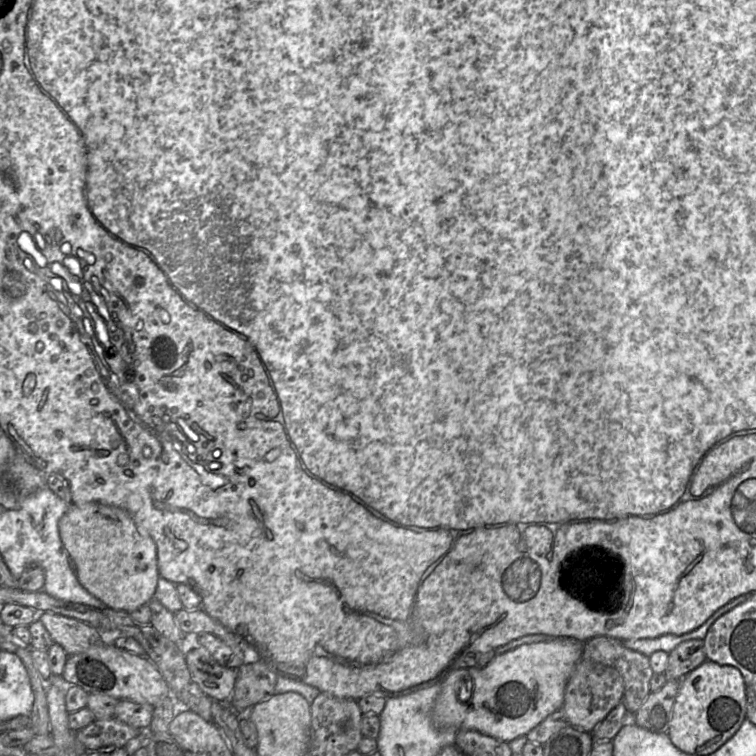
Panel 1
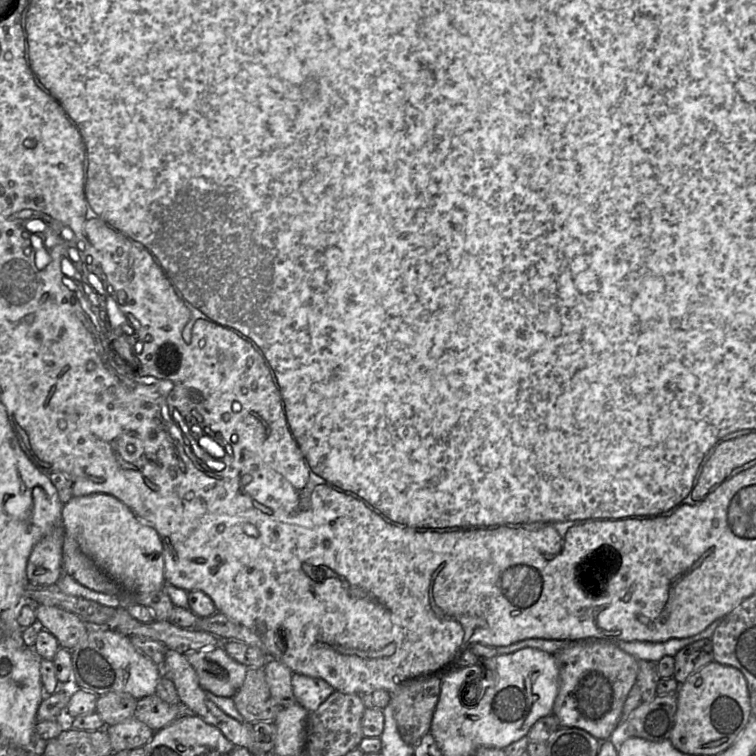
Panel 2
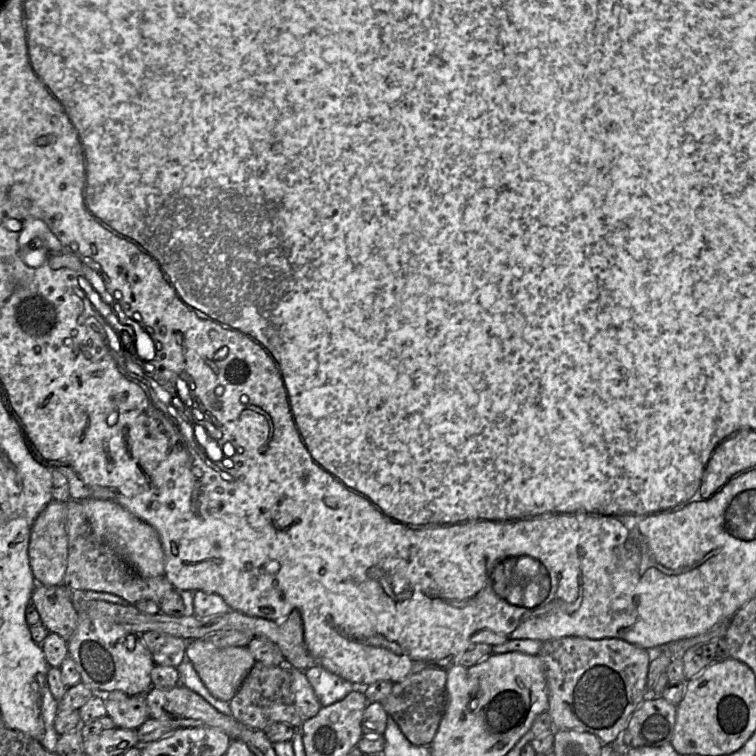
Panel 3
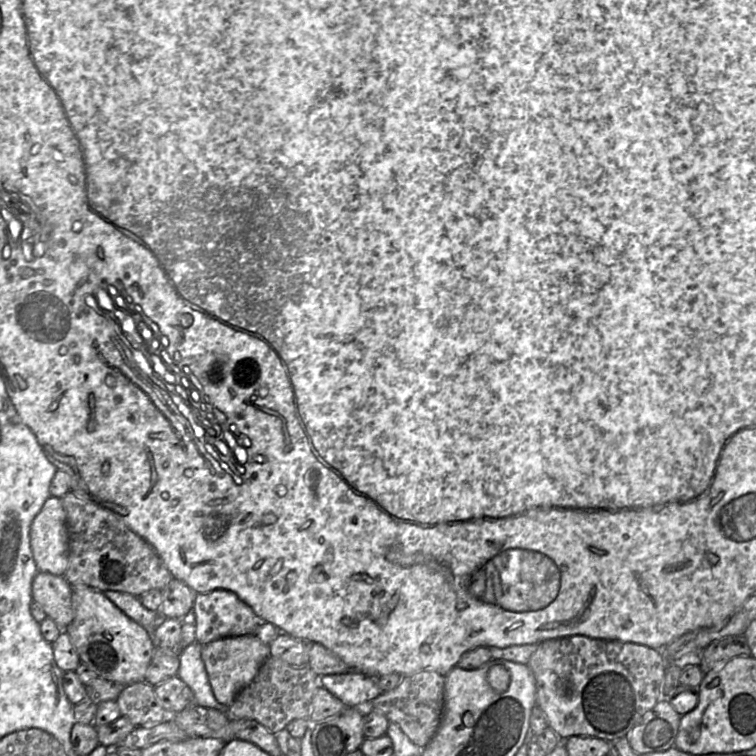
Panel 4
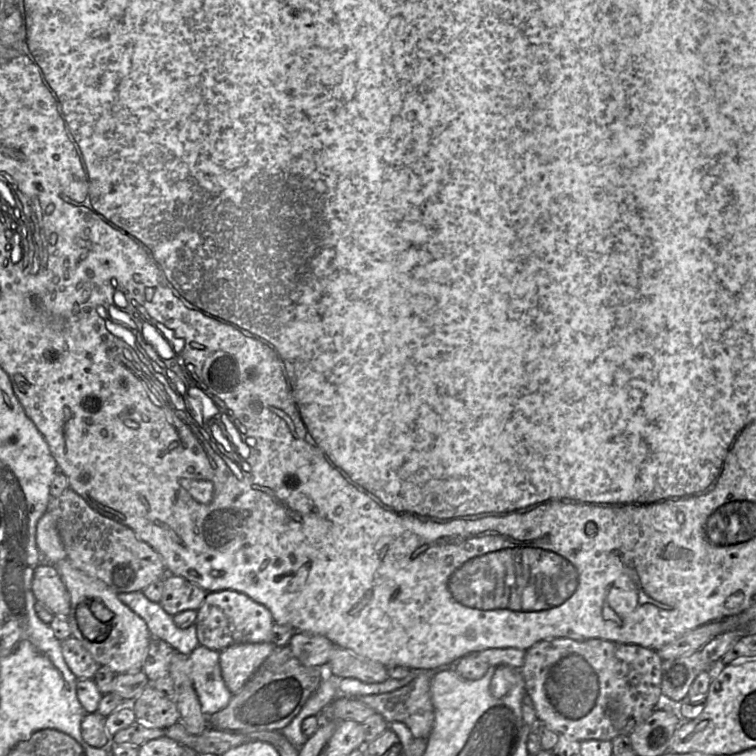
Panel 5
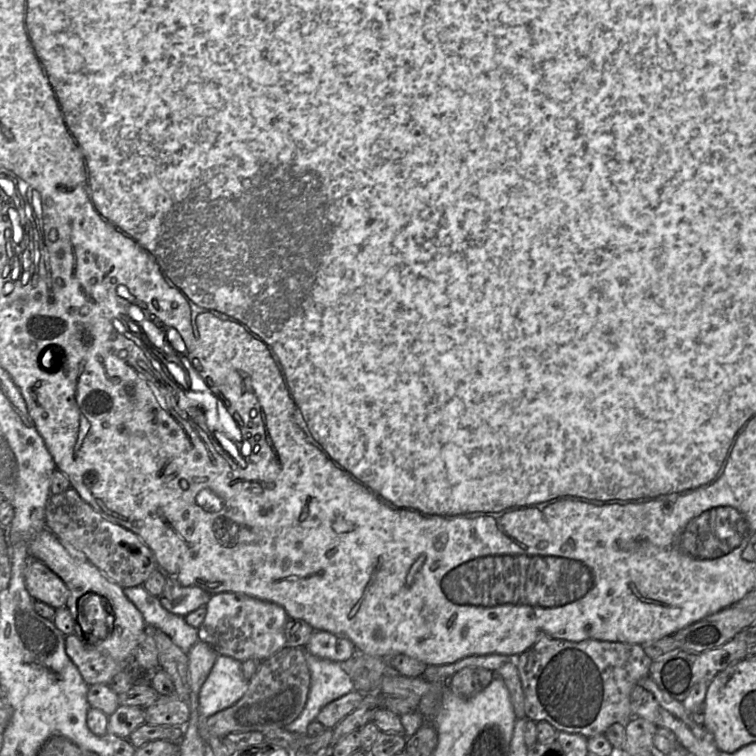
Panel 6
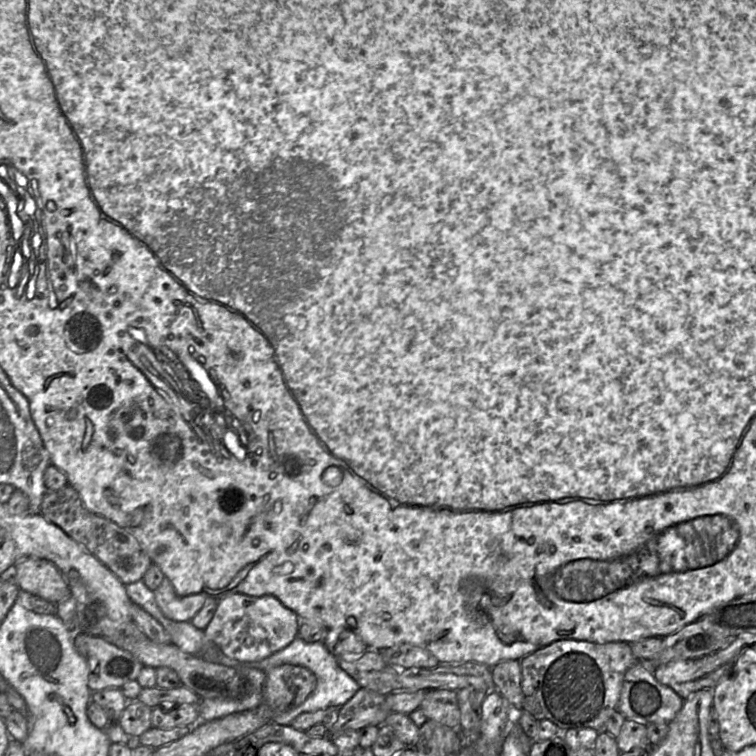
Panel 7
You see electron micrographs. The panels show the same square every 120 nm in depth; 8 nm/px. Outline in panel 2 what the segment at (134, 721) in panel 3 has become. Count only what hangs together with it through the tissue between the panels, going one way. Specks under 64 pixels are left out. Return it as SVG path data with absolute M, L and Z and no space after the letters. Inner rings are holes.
M107 693L98 697L96 713L106 726L134 718L137 700L127 693Z

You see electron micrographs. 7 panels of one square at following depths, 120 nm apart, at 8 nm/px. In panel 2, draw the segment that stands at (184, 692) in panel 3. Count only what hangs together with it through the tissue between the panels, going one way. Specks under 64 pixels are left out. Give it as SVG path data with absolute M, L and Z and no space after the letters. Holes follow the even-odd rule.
M154 694L137 700L134 718L153 731L159 731L177 719L192 714L181 701L177 704L169 704Z

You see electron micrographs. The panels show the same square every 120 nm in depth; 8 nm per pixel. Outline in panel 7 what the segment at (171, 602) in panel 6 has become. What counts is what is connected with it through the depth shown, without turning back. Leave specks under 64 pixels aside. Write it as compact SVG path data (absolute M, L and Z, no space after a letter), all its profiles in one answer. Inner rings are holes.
M164 577L160 586L153 591L156 603L161 612L169 619L174 621L191 621L199 610L211 599L218 599L223 597L210 597L201 593L190 594L187 596L178 595L169 579Z

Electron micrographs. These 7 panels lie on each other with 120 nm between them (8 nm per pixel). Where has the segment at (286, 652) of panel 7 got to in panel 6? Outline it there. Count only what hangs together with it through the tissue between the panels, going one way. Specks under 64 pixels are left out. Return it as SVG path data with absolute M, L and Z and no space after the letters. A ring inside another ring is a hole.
M306 649L305 657L311 675L308 698L300 715L284 727L299 734L307 733L307 726L324 706L355 689L342 664L316 657Z

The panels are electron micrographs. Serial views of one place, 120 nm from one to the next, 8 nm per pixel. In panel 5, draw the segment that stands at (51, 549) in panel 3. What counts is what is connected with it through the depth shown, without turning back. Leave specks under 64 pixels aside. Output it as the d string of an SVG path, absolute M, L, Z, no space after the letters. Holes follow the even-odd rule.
M48 510L38 521L36 544L44 562L55 565L67 558L54 516Z

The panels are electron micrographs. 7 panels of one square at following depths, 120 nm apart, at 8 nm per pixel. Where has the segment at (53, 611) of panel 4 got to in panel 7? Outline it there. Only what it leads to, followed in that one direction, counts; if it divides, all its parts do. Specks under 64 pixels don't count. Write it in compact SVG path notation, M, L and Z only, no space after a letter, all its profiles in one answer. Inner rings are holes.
M25 557L15 563L15 582L22 592L57 604L70 596L67 581L51 562L35 557Z

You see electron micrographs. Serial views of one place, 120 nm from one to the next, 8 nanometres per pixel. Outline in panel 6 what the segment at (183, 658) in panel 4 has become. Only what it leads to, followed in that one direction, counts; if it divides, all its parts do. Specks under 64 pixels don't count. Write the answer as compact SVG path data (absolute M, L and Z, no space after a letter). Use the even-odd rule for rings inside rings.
M218 655L199 692L199 709L205 718L231 707L244 695L249 680L243 677L241 665L236 659Z

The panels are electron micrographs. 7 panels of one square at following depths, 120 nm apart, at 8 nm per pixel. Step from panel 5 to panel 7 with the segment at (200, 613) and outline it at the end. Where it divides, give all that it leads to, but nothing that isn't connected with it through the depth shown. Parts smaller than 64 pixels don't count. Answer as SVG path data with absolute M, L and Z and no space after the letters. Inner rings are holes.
M233 594L218 598L215 614L203 630L209 643L240 662L260 661L289 645L298 634L300 618L273 595Z

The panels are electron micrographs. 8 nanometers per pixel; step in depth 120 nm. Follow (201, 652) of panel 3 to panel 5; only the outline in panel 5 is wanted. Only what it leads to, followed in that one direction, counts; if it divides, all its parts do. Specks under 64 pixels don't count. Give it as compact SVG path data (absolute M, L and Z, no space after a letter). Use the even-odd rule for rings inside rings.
M269 642L240 643L220 651L222 677L232 695L243 688L274 648Z

